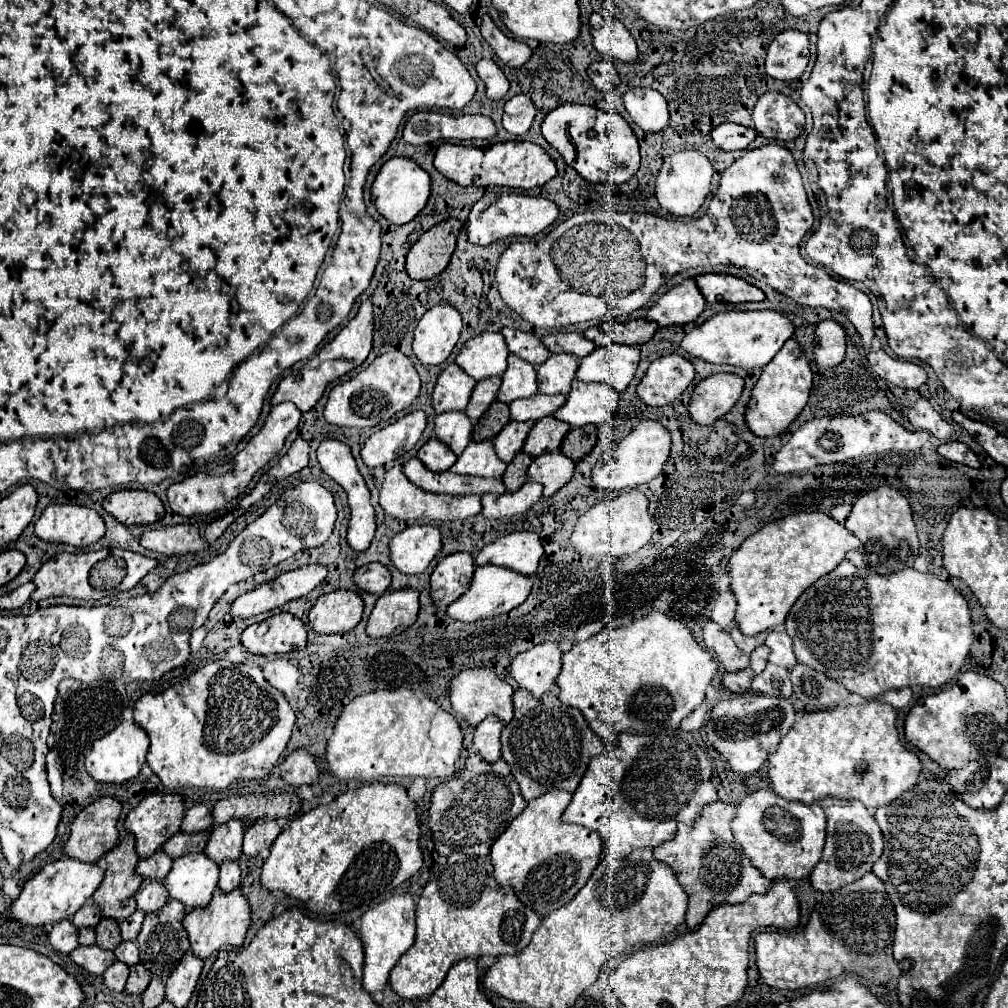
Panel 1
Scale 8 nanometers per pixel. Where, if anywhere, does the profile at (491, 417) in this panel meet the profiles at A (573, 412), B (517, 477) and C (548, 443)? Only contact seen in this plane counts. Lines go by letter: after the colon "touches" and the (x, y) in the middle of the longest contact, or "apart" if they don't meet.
A: apart
B: apart
C: apart

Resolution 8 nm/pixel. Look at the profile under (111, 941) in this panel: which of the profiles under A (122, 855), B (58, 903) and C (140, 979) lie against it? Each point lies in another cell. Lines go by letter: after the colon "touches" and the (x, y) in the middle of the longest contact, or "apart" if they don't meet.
A: touches (111, 918)
B: apart
C: apart

